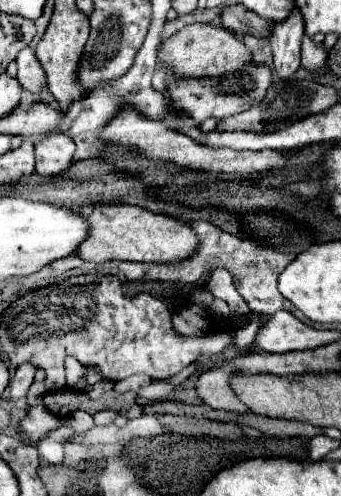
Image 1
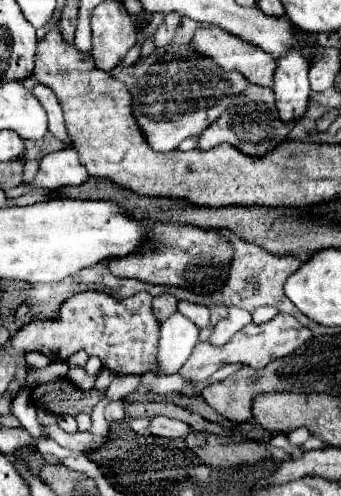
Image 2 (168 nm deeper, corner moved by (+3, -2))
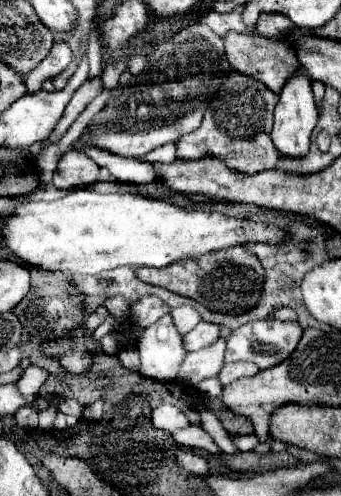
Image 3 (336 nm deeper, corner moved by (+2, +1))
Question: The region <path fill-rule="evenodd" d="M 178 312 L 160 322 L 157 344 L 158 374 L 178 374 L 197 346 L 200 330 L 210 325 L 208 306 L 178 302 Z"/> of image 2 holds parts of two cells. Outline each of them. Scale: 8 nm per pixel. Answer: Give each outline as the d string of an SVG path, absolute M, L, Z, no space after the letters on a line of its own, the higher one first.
M181 301L178 302L178 313L187 317L194 325L198 327L199 330L210 325L210 310L208 306L202 304L196 304L194 301Z
M173 313L160 322L157 344L158 374L178 374L197 346L200 330L181 313Z

